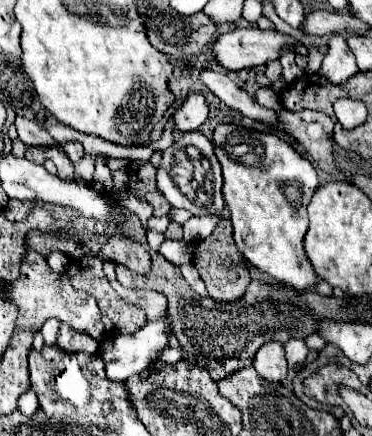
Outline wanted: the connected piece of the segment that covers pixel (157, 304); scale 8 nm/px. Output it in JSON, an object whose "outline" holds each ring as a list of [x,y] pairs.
{"outline":[[[105,262],[103,264],[103,270],[107,274],[107,280],[111,282],[111,286],[115,288],[115,292],[129,304],[135,304],[139,308],[143,308],[147,312],[147,318],[149,320],[155,320],[159,316],[165,314],[167,310],[167,298],[161,294],[161,292],[155,292],[155,290],[129,290],[129,288],[123,288],[117,278],[115,278],[115,268],[113,268],[113,262]]]}

